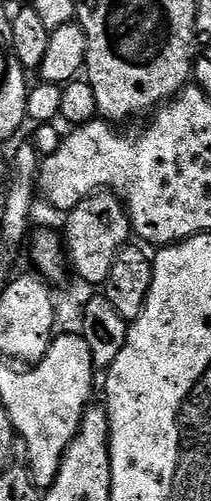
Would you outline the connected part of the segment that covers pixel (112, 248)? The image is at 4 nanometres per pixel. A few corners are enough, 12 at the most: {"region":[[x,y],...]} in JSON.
{"region":[[108,190],[67,213],[63,243],[76,279],[104,285],[131,240]]}

